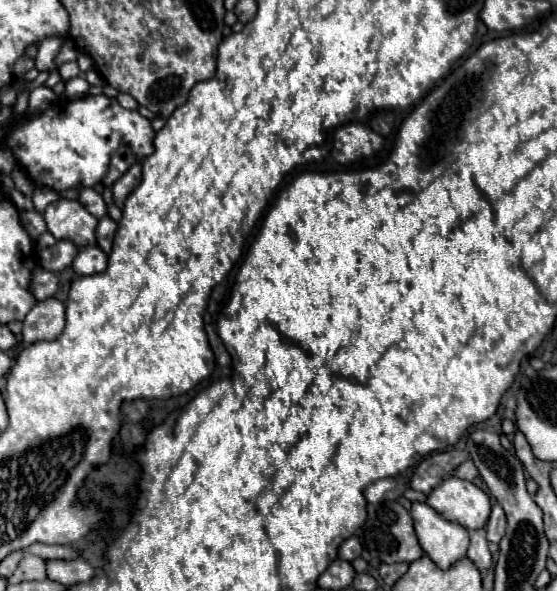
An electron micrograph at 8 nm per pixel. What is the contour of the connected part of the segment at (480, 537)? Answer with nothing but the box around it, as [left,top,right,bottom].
[467,528,491,570]

